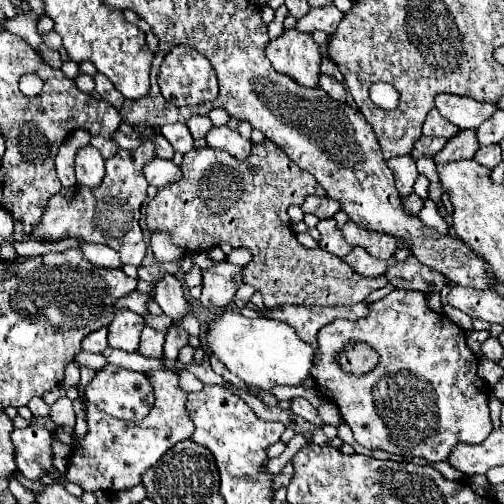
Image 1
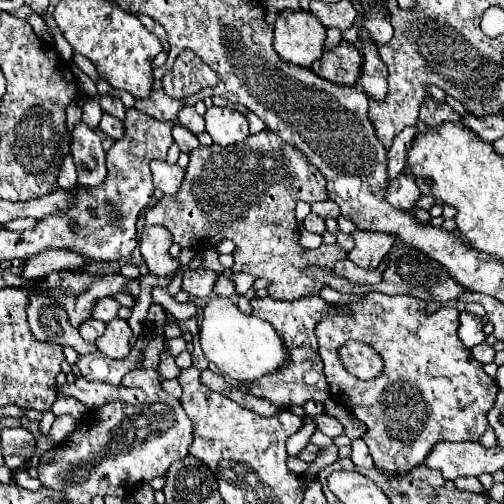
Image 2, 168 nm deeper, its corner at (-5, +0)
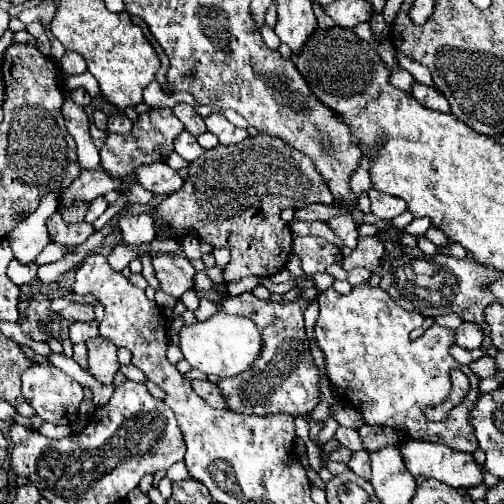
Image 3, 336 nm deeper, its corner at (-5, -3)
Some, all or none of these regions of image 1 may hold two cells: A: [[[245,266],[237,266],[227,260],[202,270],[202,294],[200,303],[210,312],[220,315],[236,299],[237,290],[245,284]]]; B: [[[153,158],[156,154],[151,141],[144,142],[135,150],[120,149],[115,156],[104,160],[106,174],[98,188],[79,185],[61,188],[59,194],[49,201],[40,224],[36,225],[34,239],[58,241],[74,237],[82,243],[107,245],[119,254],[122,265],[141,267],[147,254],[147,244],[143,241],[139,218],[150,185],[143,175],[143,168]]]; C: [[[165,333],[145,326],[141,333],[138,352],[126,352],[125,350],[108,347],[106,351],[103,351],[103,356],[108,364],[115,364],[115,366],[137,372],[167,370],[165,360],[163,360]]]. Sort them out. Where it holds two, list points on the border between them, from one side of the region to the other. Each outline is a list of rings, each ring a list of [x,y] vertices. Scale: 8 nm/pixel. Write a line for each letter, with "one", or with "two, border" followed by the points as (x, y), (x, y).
A: one
B: one
C: two, border (138, 352), (148, 357), (162, 357)

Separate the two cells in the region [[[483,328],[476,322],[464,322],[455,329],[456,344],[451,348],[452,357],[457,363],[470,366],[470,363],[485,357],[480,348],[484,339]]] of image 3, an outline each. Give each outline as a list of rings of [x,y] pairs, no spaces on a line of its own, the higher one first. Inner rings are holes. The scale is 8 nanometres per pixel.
[[[464,322],[455,329],[456,345],[467,351],[480,348],[484,339],[483,328],[476,322]]]
[[[456,344],[452,346],[451,354],[457,363],[464,366],[470,366],[470,363],[474,363],[474,361],[478,361],[478,359],[481,359],[481,357],[485,357],[485,351],[482,348],[467,351]]]

